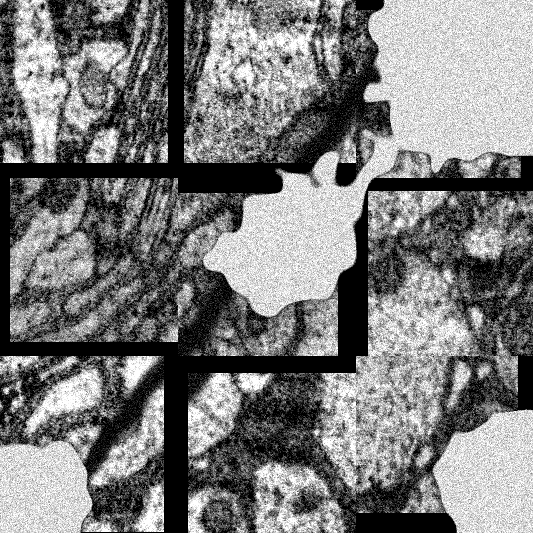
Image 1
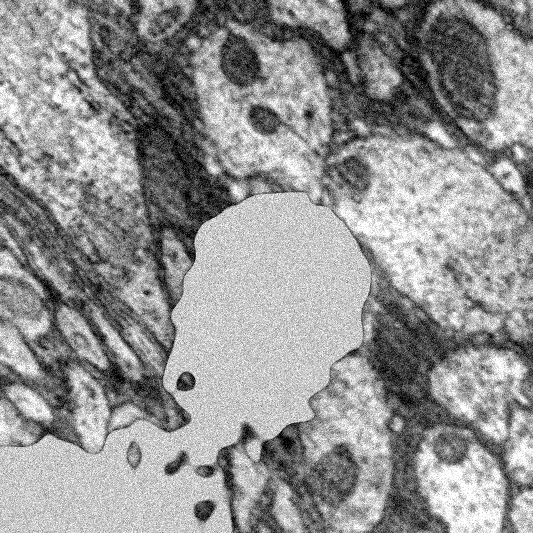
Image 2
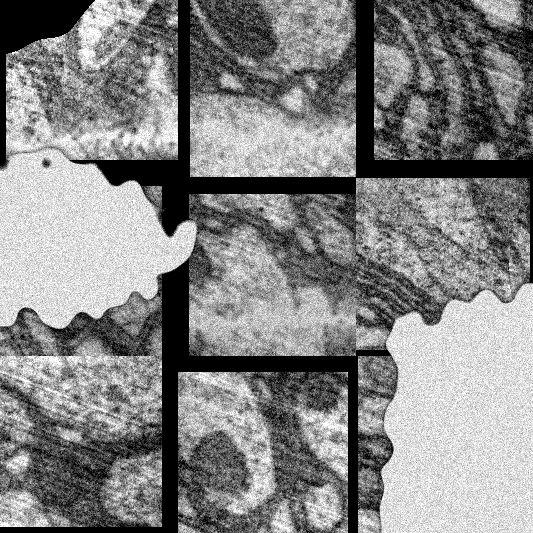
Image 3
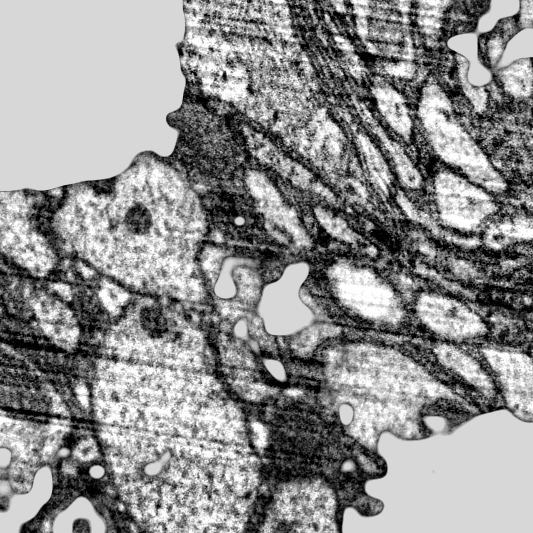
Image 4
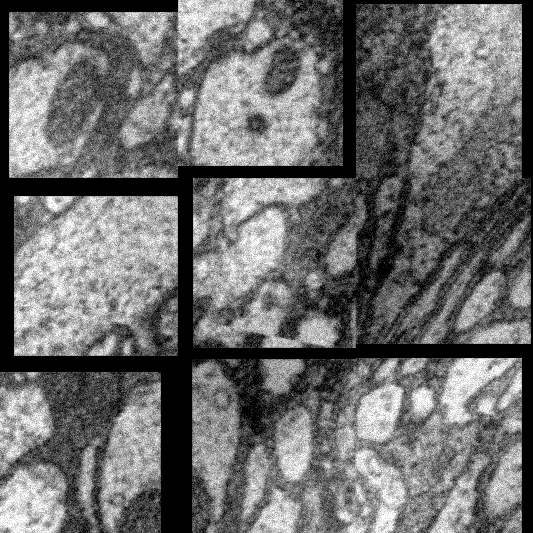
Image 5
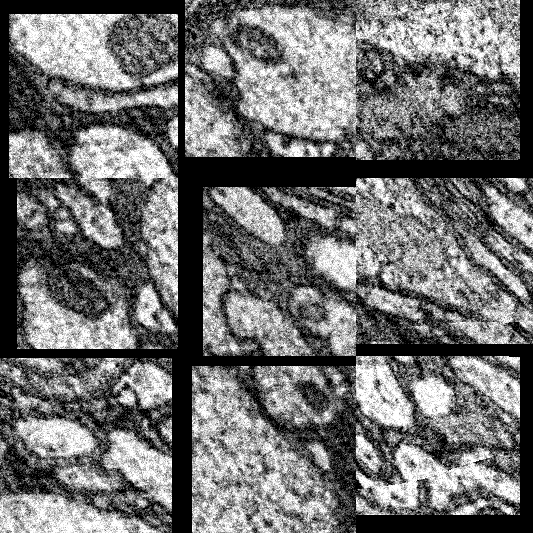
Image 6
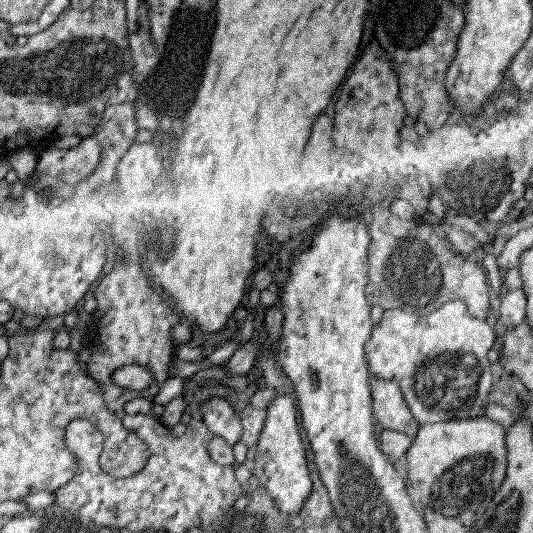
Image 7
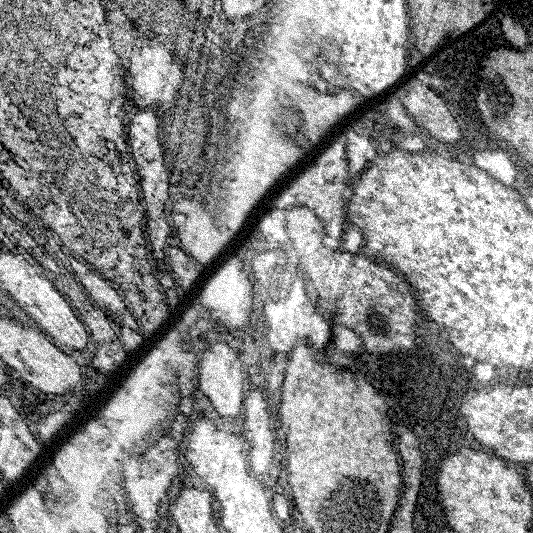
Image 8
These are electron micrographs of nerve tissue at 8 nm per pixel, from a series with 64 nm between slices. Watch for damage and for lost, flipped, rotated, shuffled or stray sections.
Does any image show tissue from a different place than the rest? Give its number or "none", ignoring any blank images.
7

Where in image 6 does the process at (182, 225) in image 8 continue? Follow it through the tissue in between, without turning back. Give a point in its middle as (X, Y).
(240, 200)

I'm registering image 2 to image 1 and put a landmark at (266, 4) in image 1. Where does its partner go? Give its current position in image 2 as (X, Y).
(43, 131)

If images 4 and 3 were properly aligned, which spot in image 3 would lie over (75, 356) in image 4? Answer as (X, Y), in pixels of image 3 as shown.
(204, 76)

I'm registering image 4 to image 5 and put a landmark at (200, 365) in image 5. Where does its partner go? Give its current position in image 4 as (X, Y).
(330, 365)

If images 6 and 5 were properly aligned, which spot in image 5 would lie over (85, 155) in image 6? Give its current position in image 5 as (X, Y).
(29, 486)

